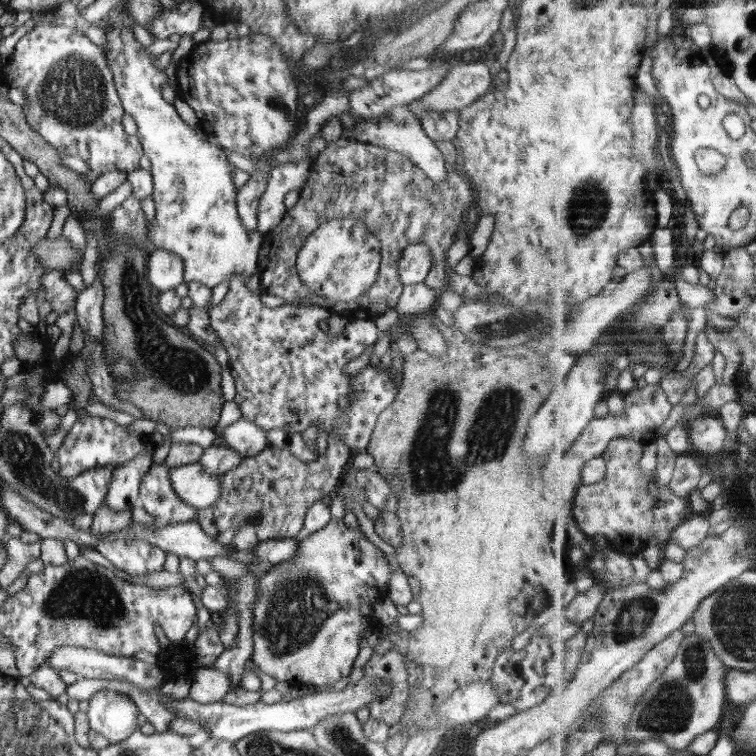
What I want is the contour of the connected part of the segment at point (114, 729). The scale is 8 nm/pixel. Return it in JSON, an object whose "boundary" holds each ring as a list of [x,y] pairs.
{"boundary":[[[98,690],[90,696],[87,717],[90,729],[108,739],[110,745],[124,741],[139,729],[140,710],[128,694]]]}

